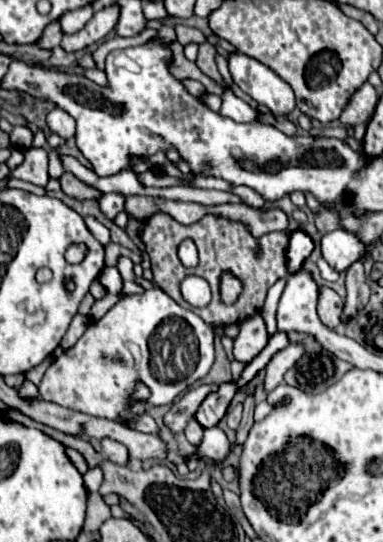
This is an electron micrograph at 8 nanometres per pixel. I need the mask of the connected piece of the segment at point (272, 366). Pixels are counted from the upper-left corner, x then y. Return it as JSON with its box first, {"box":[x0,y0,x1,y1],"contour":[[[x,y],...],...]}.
{"box":[263,343,303,393],"contour":[[[291,343],[289,347],[277,351],[271,361],[267,363],[265,367],[265,379],[263,379],[263,389],[269,393],[273,391],[281,381],[283,381],[283,375],[287,373],[287,369],[291,369],[299,357],[303,355],[303,345],[297,345],[297,343]]]}

